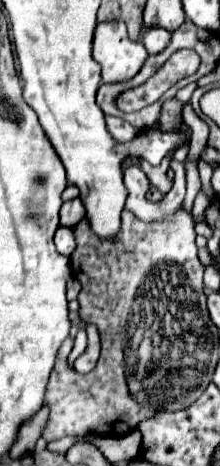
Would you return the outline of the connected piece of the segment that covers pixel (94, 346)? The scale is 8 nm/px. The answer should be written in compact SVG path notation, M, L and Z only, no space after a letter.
M87 324L87 336L89 336L89 346L87 346L87 352L83 356L79 356L75 362L73 362L73 368L79 372L79 374L87 374L95 368L97 360L99 360L99 350L101 350L101 342L99 342L99 332L93 324Z

